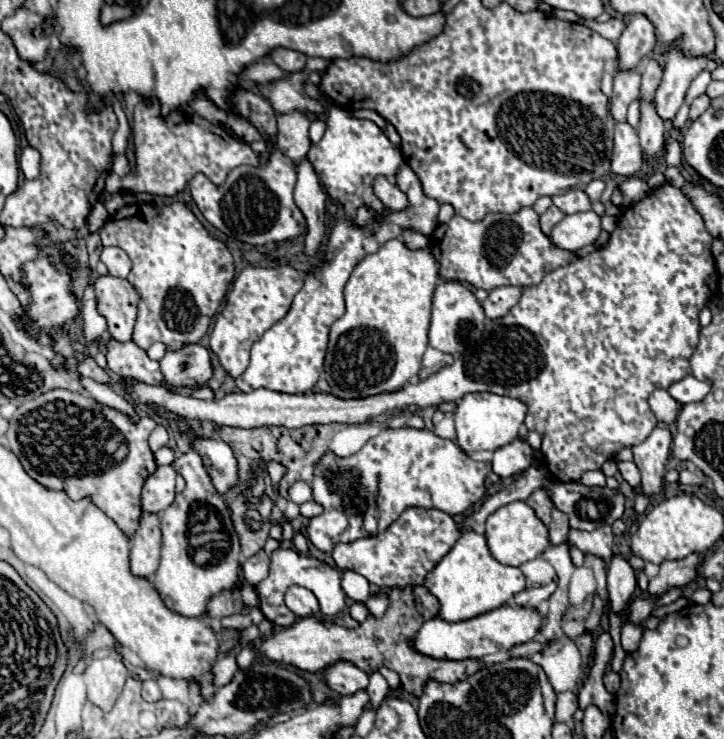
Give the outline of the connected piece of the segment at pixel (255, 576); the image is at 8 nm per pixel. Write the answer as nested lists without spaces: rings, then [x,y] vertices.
[[[261,550],[249,560],[245,560],[243,568],[245,568],[245,582],[251,586],[257,586],[269,574],[269,556]]]

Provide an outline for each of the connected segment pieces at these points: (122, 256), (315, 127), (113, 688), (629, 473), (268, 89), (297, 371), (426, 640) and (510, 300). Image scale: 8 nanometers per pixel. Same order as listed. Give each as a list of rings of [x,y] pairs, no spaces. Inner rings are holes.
[[[113,246],[111,248],[103,248],[99,258],[109,268],[111,276],[127,278],[129,270],[131,270],[131,260],[129,260],[129,256],[121,248],[113,248]]]
[[[315,118],[310,123],[309,137],[313,144],[319,142],[325,132],[326,124],[318,118]]]
[[[97,656],[85,670],[83,680],[87,684],[87,698],[103,712],[109,712],[125,686],[127,668],[119,656]]]
[[[619,462],[619,472],[621,476],[631,484],[631,488],[639,488],[641,486],[641,474],[639,474],[639,468],[633,464],[633,462]]]
[[[309,58],[301,72],[293,72],[285,78],[279,78],[279,80],[273,80],[267,84],[257,84],[257,88],[259,88],[261,96],[271,102],[271,106],[277,114],[303,110],[307,114],[319,116],[327,110],[327,106],[321,106],[317,100],[309,98],[305,94],[303,85],[311,72],[326,71],[328,67],[329,62],[323,58]]]
[[[401,164],[401,168],[397,170],[395,184],[399,186],[401,192],[405,192],[409,200],[409,206],[405,210],[395,212],[387,208],[383,216],[379,216],[379,212],[373,212],[373,208],[361,206],[357,208],[355,218],[343,218],[335,222],[325,242],[323,262],[319,262],[307,272],[303,280],[303,288],[297,292],[289,312],[253,344],[251,362],[247,370],[235,380],[241,392],[269,388],[287,394],[303,394],[311,390],[323,372],[329,328],[337,318],[345,314],[343,286],[347,284],[349,274],[353,272],[357,262],[365,254],[377,252],[377,248],[381,248],[385,240],[399,238],[405,232],[405,228],[413,228],[415,232],[421,232],[425,236],[427,236],[427,228],[435,228],[439,202],[427,198],[421,192],[421,182],[417,180],[415,172],[407,164]]]
[[[505,604],[487,614],[475,616],[463,622],[445,622],[441,618],[433,618],[423,622],[421,630],[413,638],[413,646],[417,652],[427,654],[431,658],[447,658],[447,660],[465,660],[465,658],[483,658],[487,654],[495,654],[499,650],[509,650],[517,644],[525,644],[541,630],[543,618],[535,608],[511,606]]]
[[[521,286],[493,288],[489,292],[489,296],[483,300],[483,308],[485,308],[487,318],[505,316],[505,312],[509,312],[509,308],[513,308],[517,304],[517,300],[521,298],[521,292],[523,292]]]

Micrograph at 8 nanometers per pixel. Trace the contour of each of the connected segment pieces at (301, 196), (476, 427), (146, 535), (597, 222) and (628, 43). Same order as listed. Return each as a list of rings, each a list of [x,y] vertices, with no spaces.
[[[303,158],[297,164],[297,184],[293,190],[293,198],[295,204],[299,206],[299,210],[305,214],[307,220],[307,254],[313,256],[317,254],[319,246],[325,240],[325,192],[321,188],[319,176],[313,170],[313,166],[309,164],[307,158]]]
[[[469,394],[463,396],[457,410],[455,410],[455,430],[457,430],[457,446],[463,452],[477,452],[477,450],[497,450],[519,436],[519,428],[525,420],[527,408],[521,400],[497,394]]]
[[[143,512],[141,524],[133,534],[131,544],[131,572],[151,578],[151,574],[157,570],[161,550],[161,528],[157,514]]]
[[[589,210],[565,216],[553,228],[551,240],[559,248],[575,252],[587,244],[593,244],[599,238],[599,232],[601,232],[601,218],[593,210]]]
[[[635,14],[631,22],[627,24],[625,32],[619,38],[617,52],[619,52],[619,68],[621,70],[631,70],[639,64],[639,60],[645,54],[651,54],[657,44],[655,36],[655,26],[651,20],[643,14]]]

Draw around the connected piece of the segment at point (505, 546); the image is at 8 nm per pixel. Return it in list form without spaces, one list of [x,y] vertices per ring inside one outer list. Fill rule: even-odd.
[[[513,502],[493,512],[485,520],[485,536],[487,536],[491,554],[501,564],[507,564],[507,566],[521,566],[523,562],[529,562],[541,556],[541,552],[549,546],[549,534],[547,534],[545,524],[537,518],[533,508],[529,508],[529,504],[525,502]]]

